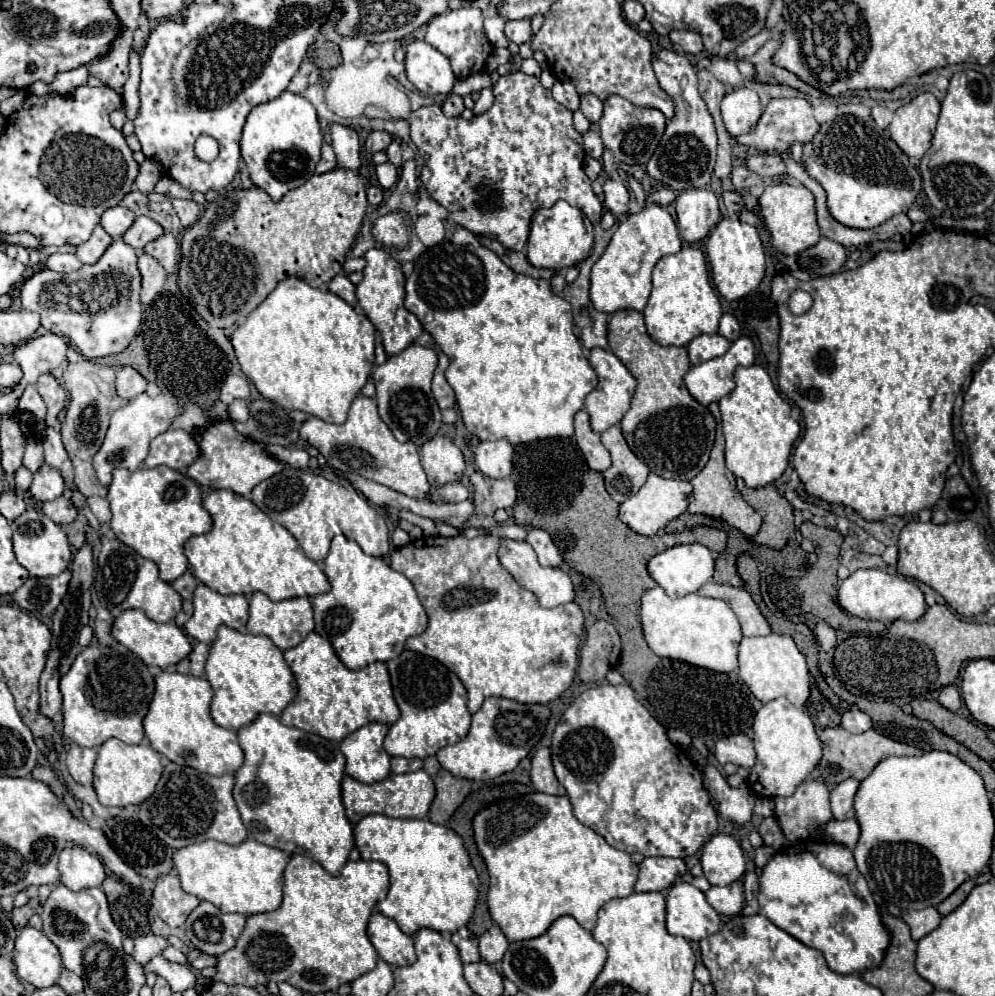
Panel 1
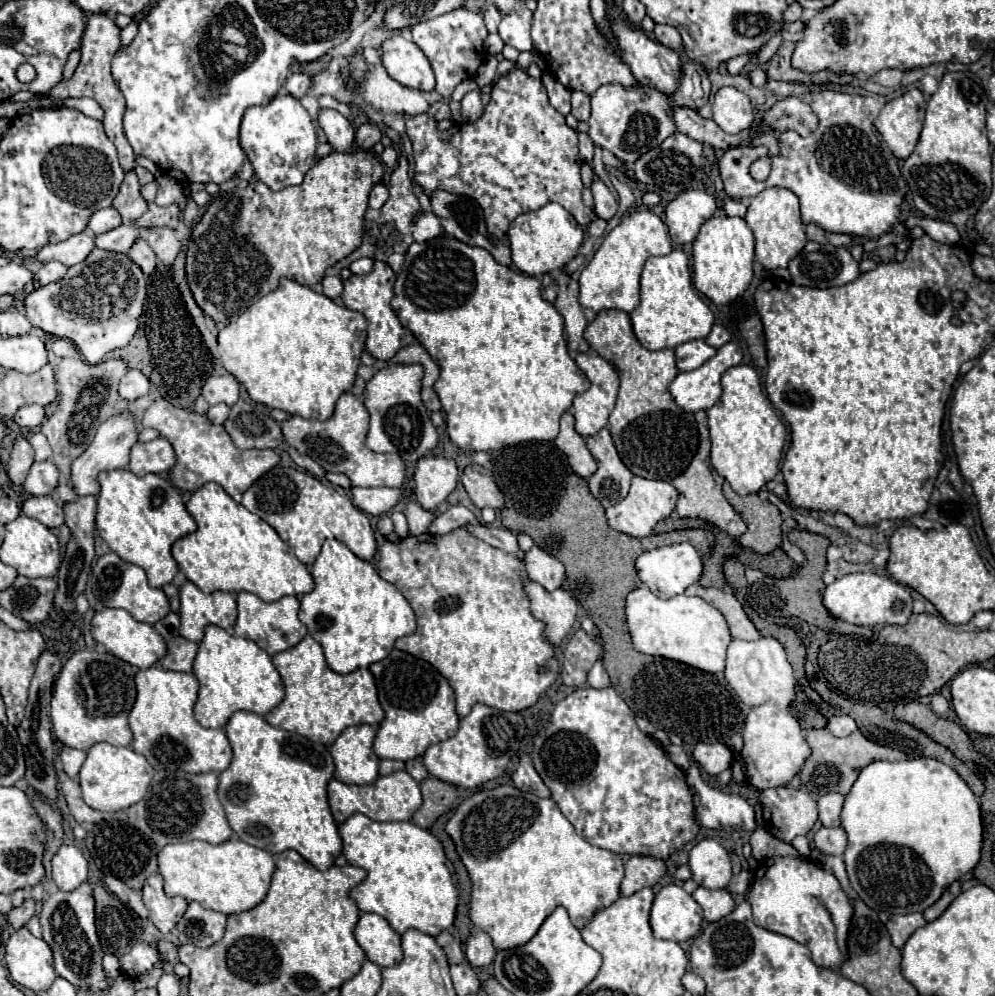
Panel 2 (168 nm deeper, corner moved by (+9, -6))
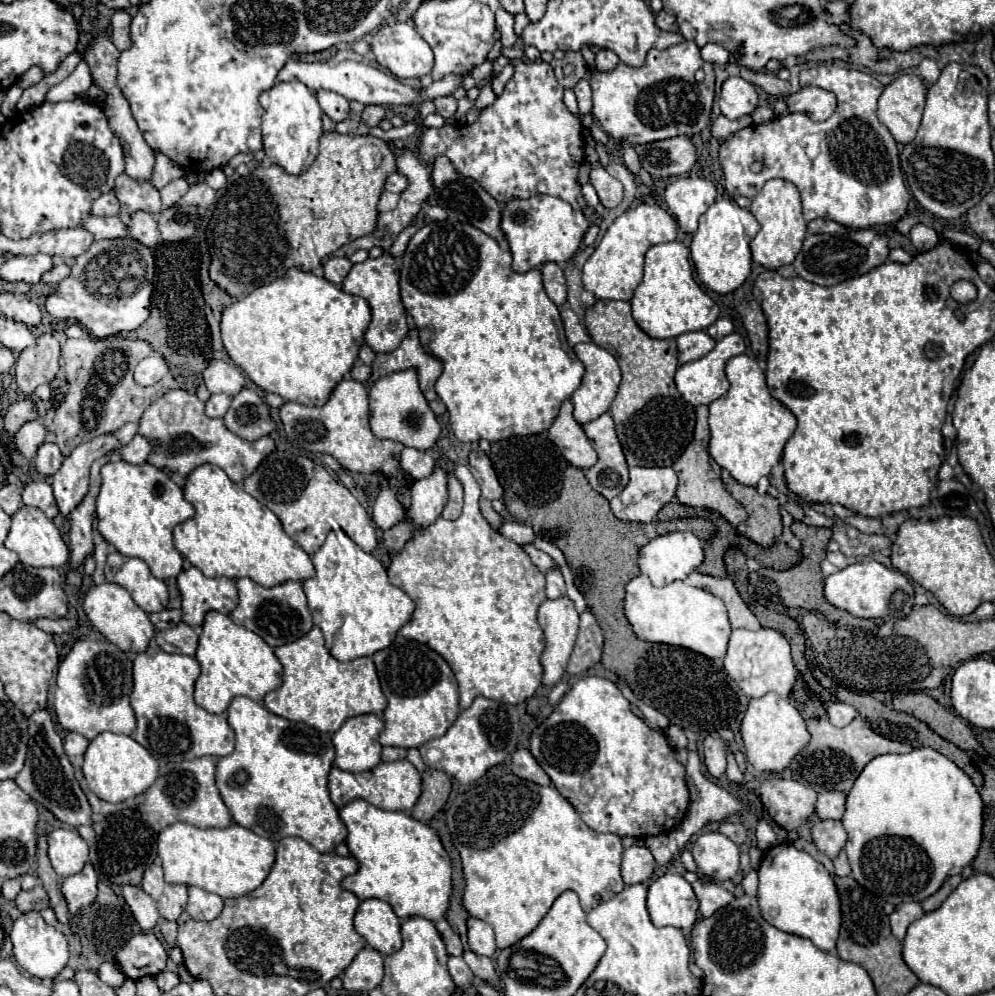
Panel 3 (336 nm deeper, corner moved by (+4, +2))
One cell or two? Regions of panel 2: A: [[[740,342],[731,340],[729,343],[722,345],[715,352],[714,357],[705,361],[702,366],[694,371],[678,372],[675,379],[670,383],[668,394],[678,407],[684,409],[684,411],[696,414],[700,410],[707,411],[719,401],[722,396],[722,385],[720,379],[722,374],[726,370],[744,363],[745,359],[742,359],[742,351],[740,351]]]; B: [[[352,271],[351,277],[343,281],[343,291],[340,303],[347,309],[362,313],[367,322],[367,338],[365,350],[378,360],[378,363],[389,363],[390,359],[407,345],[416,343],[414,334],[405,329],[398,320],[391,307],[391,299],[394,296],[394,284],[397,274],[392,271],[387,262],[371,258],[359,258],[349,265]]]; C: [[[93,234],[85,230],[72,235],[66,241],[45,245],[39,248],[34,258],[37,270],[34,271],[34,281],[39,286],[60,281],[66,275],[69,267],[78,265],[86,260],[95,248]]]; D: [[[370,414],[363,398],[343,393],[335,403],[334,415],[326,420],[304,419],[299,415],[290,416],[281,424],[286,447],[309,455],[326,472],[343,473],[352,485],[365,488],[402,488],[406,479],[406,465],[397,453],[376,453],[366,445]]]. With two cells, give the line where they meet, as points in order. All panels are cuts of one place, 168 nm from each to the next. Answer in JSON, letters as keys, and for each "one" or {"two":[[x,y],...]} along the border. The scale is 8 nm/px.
{"A":"one","B":{"two":[[374,260],[372,268],[367,273],[353,274]]},"C":{"two":[[38,264],[48,260],[57,260],[67,268]]},"D":"one"}

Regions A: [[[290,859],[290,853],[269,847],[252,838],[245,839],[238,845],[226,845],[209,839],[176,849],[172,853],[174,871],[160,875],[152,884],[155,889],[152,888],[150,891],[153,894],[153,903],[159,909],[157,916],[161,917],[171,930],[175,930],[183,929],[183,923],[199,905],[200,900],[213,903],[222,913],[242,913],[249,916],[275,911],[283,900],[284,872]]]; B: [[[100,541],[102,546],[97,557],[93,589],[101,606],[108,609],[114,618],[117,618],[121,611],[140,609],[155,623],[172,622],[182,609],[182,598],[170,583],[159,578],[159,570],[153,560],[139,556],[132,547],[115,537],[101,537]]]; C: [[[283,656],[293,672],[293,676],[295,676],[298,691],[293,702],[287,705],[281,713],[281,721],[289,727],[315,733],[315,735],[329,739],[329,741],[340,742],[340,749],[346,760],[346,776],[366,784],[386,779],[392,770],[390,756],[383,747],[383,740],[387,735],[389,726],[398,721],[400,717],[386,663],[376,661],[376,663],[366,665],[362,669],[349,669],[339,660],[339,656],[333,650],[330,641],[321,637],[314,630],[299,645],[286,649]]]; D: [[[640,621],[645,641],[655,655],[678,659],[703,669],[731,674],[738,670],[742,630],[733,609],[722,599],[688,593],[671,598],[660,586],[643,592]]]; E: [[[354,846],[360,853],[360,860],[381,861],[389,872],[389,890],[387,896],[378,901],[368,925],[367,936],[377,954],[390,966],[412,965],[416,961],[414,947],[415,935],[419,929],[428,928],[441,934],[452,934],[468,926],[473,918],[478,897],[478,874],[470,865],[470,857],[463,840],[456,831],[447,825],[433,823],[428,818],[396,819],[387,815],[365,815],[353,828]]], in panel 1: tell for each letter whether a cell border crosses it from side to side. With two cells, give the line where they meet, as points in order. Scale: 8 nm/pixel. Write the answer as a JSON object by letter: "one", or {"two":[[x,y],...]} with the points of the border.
{"A":{"two":[[174,870],[179,879],[180,887],[185,892],[193,894],[199,900]]},"B":"one","C":{"two":[[388,726],[384,722],[368,722],[353,730],[340,742]]},"D":"one","E":{"two":[[376,910],[390,916],[404,932],[411,936]]}}

